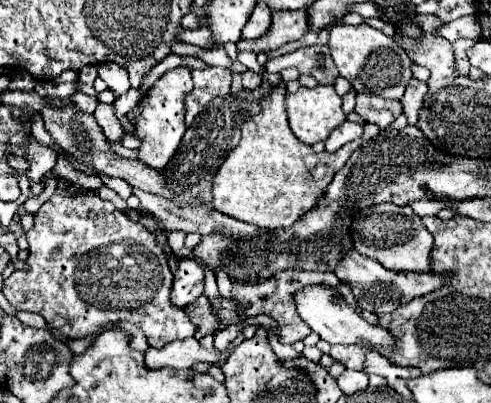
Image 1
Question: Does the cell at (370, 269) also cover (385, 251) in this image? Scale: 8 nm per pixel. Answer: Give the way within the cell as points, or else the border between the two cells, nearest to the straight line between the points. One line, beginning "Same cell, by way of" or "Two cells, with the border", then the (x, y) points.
Two cells, with the border (353, 247), (360, 251), (360, 254), (377, 260), (388, 270), (406, 272), (431, 271)

